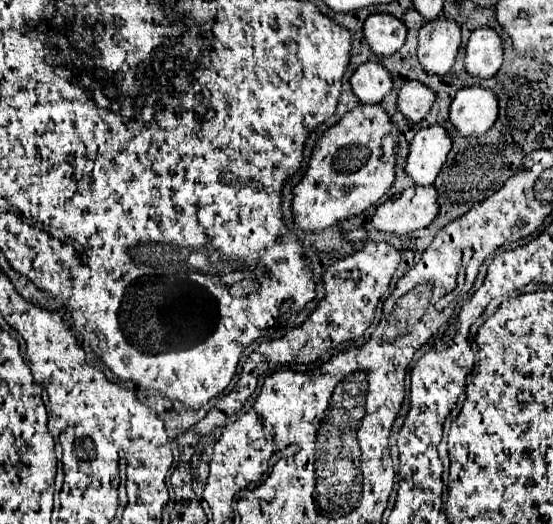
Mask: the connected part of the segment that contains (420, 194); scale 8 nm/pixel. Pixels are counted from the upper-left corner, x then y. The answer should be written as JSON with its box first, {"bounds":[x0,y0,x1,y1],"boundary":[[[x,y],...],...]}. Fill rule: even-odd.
{"bounds":[372,185,438,235],"boundary":[[[414,185],[400,197],[378,205],[372,223],[382,233],[406,235],[428,227],[438,215],[438,191],[434,185]]]}

